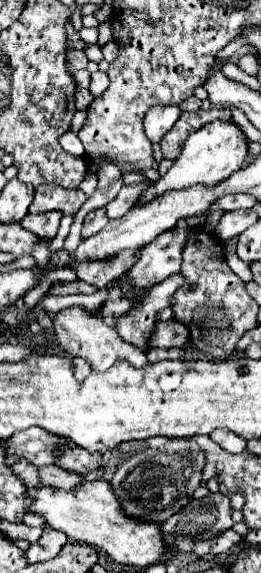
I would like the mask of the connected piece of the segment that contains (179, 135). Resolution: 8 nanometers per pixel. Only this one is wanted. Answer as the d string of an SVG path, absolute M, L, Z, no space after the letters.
M183 113L179 117L179 121L175 123L175 129L171 129L171 133L167 133L167 137L163 137L163 141L159 143L165 159L175 159L181 153L181 147L189 135L189 123L187 121L191 115L193 113Z

